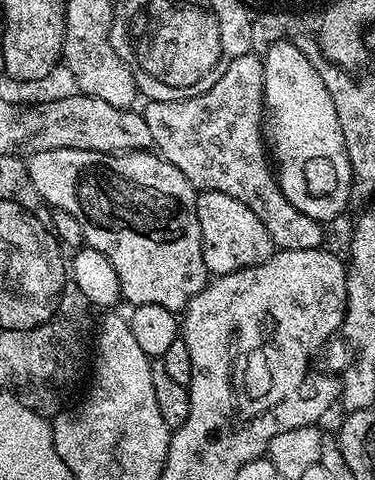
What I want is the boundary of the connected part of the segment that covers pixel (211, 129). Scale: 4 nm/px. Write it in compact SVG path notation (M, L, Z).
M250 52L239 56L235 60L231 60L231 68L227 68L227 72L223 72L223 76L219 76L219 80L215 80L215 84L211 84L211 88L207 88L207 92L203 92L194 98L184 98L183 100L171 100L170 102L151 102L146 101L143 106L143 113L147 120L147 128L151 128L151 140L155 147L156 153L160 154L166 162L175 164L175 168L179 168L179 172L183 172L183 176L187 176L187 180L198 191L214 190L215 192L223 192L227 196L235 196L235 200L239 200L243 204L247 204L247 208L251 208L251 212L255 212L255 216L259 216L259 220L267 228L269 239L273 242L274 247L283 250L315 250L322 245L321 230L322 223L314 220L311 216L307 216L303 212L299 212L299 208L295 208L295 204L291 204L291 200L287 200L287 196L283 196L281 185L275 177L274 167L271 165L270 155L267 153L267 143L263 137L263 111L265 109L265 64L260 57L255 56L256 53Z

